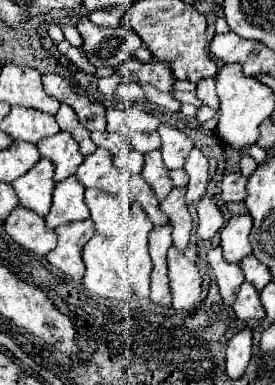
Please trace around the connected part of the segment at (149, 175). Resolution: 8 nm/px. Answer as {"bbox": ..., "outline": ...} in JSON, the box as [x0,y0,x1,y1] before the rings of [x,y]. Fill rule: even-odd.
{"bbox":[142,150,174,200],"outline":[[[154,150],[154,152],[146,154],[146,164],[142,168],[142,178],[152,186],[152,190],[158,196],[158,200],[164,200],[166,194],[174,188],[168,172],[170,170],[164,166],[160,150]]]}

